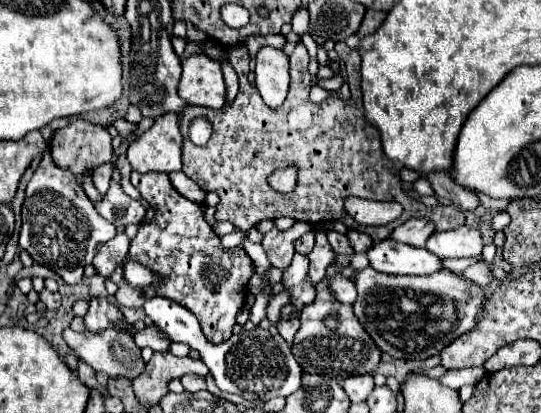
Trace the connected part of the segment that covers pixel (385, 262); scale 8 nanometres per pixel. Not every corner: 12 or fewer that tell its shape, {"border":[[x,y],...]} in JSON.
{"border":[[372,244],[370,266],[384,274],[434,274],[440,258],[426,248]]}

